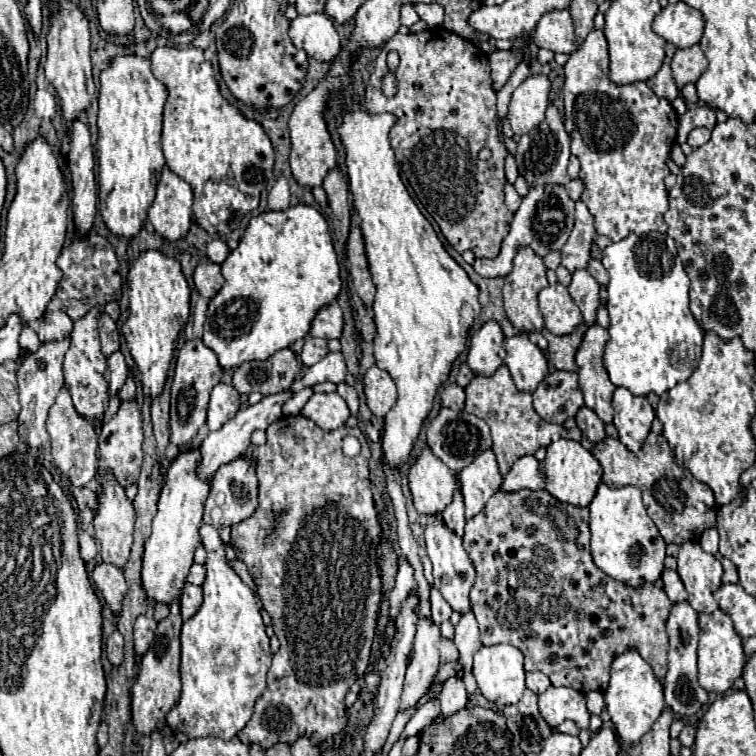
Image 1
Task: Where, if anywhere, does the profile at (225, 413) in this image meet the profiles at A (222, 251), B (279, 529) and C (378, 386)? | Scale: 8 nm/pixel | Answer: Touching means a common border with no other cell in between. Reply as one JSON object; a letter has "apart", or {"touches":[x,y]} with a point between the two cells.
{"A":"apart","B":"apart","C":"apart"}

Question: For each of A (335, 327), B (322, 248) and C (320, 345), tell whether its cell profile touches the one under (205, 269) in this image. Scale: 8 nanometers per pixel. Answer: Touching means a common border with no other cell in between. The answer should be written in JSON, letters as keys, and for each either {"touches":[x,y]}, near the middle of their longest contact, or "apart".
{"A":"apart","B":{"touches":[222,284]},"C":"apart"}

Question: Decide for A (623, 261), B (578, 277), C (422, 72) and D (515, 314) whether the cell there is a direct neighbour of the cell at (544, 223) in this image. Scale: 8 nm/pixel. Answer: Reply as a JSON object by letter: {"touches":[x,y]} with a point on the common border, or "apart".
{"A":"apart","B":"apart","C":{"touches":[501,243]},"D":{"touches":[515,255]}}

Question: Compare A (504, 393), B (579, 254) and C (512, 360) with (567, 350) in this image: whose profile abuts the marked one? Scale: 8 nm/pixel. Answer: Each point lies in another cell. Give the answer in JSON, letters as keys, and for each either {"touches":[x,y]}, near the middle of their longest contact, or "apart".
{"A":"apart","B":"apart","C":{"touches":[547,359]}}

